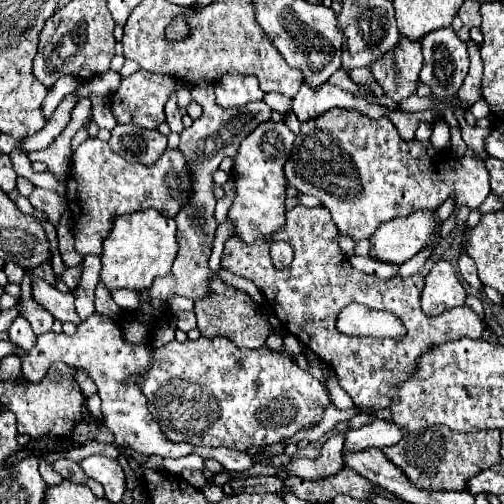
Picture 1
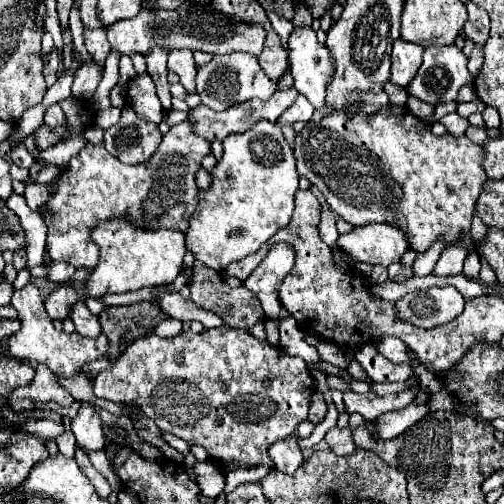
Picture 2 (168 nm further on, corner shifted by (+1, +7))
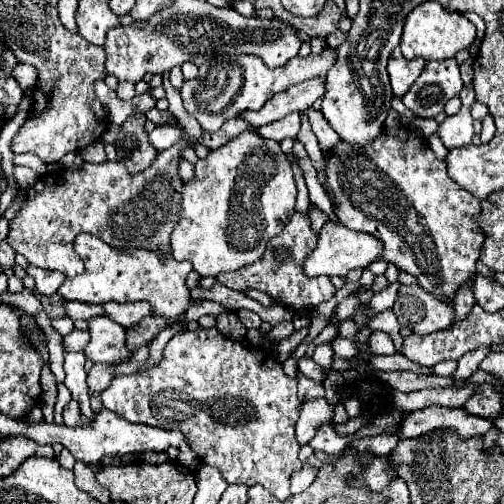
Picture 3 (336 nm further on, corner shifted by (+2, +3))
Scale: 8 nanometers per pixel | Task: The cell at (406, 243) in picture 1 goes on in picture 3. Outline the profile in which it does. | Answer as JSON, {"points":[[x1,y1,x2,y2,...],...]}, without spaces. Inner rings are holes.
{"points":[[327,221,319,233,315,251,311,251,307,255,307,261,303,263,303,273,307,277,319,277,319,275,327,275,327,277,341,275,343,277,353,269,359,269,359,267,365,269,369,263,381,259,381,253,383,253,383,245,379,243,377,237,367,235,367,233,355,233,343,225]]}

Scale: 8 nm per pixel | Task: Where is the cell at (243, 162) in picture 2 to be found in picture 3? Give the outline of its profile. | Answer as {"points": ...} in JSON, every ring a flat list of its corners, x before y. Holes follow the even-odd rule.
{"points":[[257,131,241,133,223,147,209,151,205,159,195,163,195,177,181,187,181,219,171,233,175,261,189,261,201,277,217,277,219,273,239,269,259,261,269,239,279,235,293,217,297,187,291,165,279,143,261,139]]}

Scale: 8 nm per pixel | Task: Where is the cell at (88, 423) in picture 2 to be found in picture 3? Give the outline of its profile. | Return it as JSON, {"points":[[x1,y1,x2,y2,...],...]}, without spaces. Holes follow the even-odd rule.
{"points":[[67,351,65,353,65,373,67,373,67,379,65,379,65,385,67,389,71,391,73,399,79,401,81,405,81,413,85,417,93,417,93,411,89,407,89,395,87,395,87,383,85,383,85,353,79,351,79,353,71,353]]}

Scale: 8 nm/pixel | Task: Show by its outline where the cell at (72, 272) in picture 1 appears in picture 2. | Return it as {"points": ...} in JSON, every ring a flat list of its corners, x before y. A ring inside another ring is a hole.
{"points":[[50,263,48,265,48,277,46,279,60,285,60,283,68,281,74,275,74,271,76,271,76,267,72,267,68,263]]}

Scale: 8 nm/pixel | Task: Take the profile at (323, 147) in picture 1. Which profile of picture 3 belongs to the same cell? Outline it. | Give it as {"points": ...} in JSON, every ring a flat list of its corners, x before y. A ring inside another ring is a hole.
{"points":[[401,127,401,131,387,129,387,133,379,135,379,139,365,149,355,149,353,145,341,141,325,161,325,167,327,185,335,195,337,217,341,223,351,231,377,237,383,243,385,263,393,263,399,271,413,275,421,289,451,303,459,287,475,275,475,263,485,235,475,221,475,215,481,213,479,199,461,189,447,175,447,163,435,157,429,143,407,127]]}

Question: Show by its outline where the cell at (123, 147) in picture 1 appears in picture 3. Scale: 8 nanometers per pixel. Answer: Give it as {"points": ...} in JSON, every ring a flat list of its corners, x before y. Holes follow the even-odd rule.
{"points":[[145,115,131,117,127,123,123,123,115,141,117,157,131,175,145,171,157,157,157,151,151,147,147,139,147,131,143,127,145,121,147,121]]}

